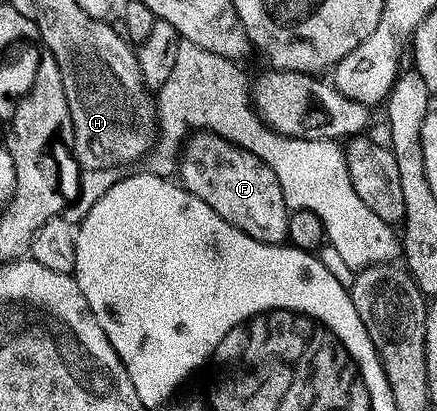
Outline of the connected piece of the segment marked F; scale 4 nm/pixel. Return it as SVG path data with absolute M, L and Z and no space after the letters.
M197 130L184 141L176 175L182 188L195 194L195 198L203 198L203 202L207 202L207 206L211 206L211 210L215 210L219 218L231 222L231 226L243 230L243 234L268 244L283 244L288 241L291 209L285 204L283 192L275 174L255 154L243 150L238 144L233 144L214 132Z

